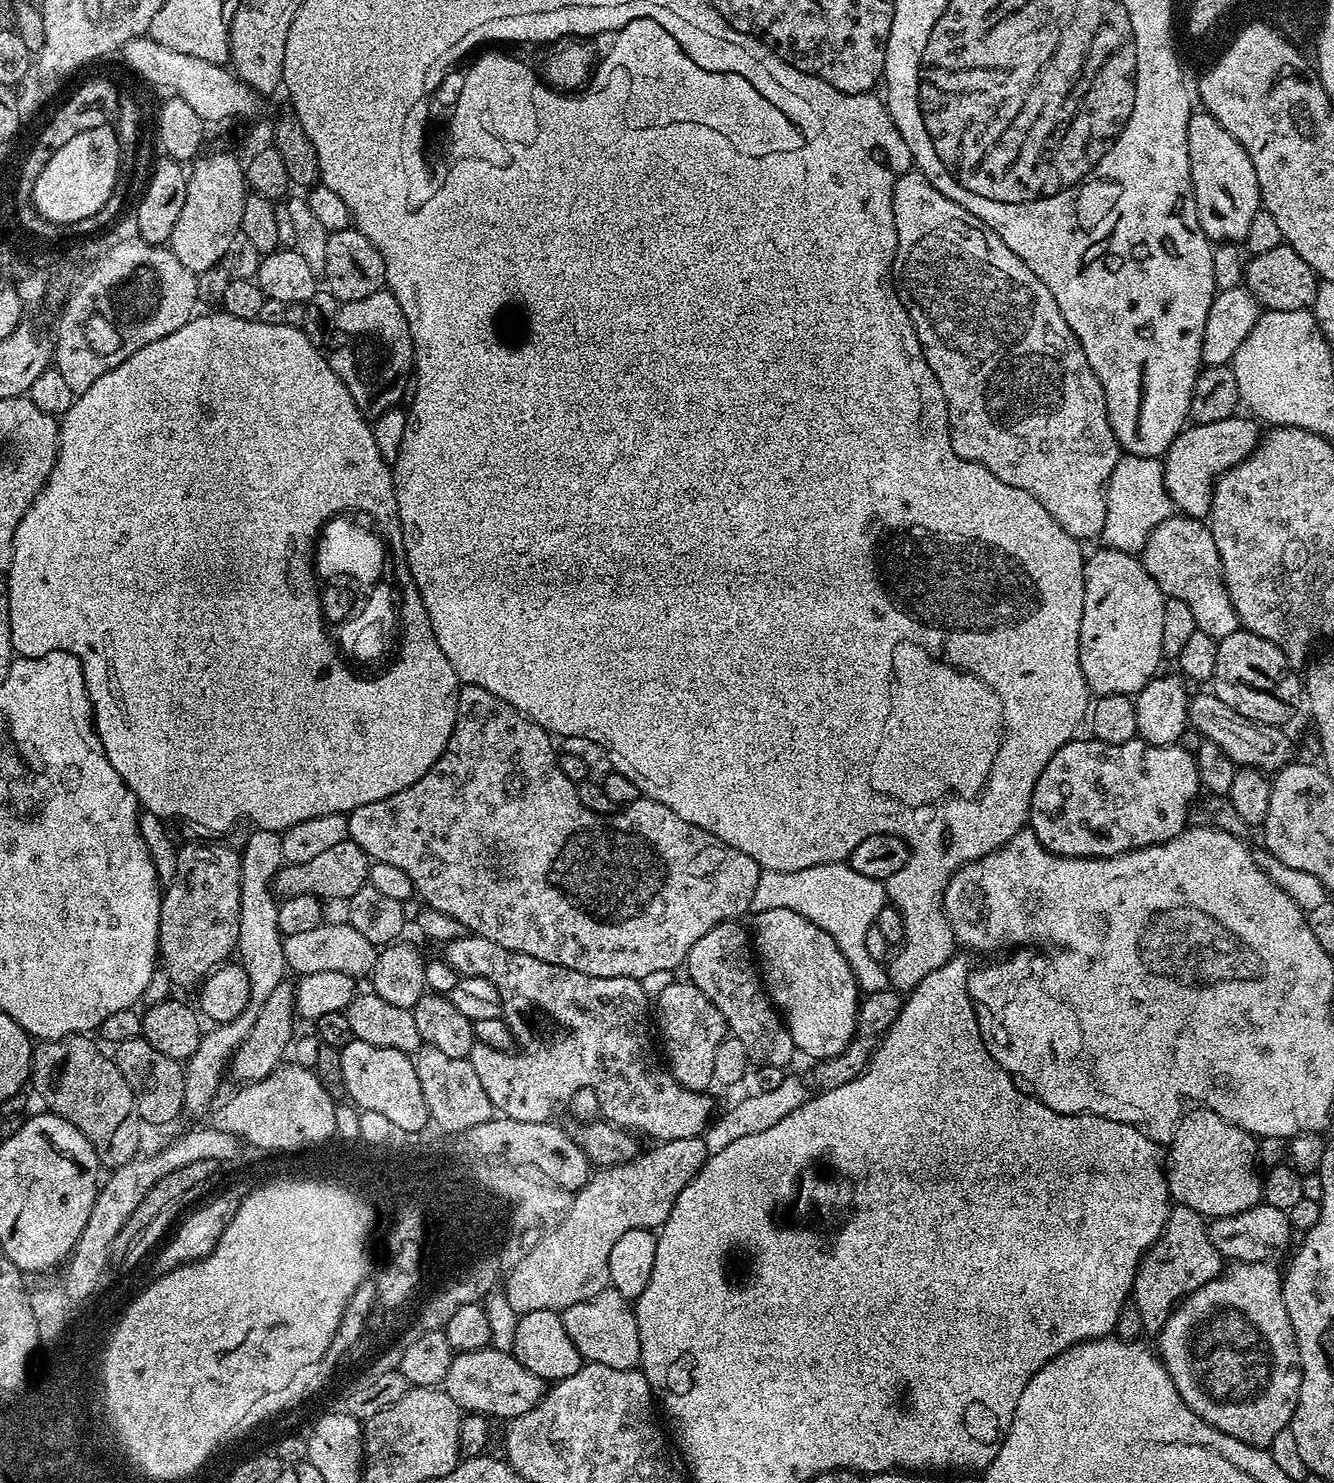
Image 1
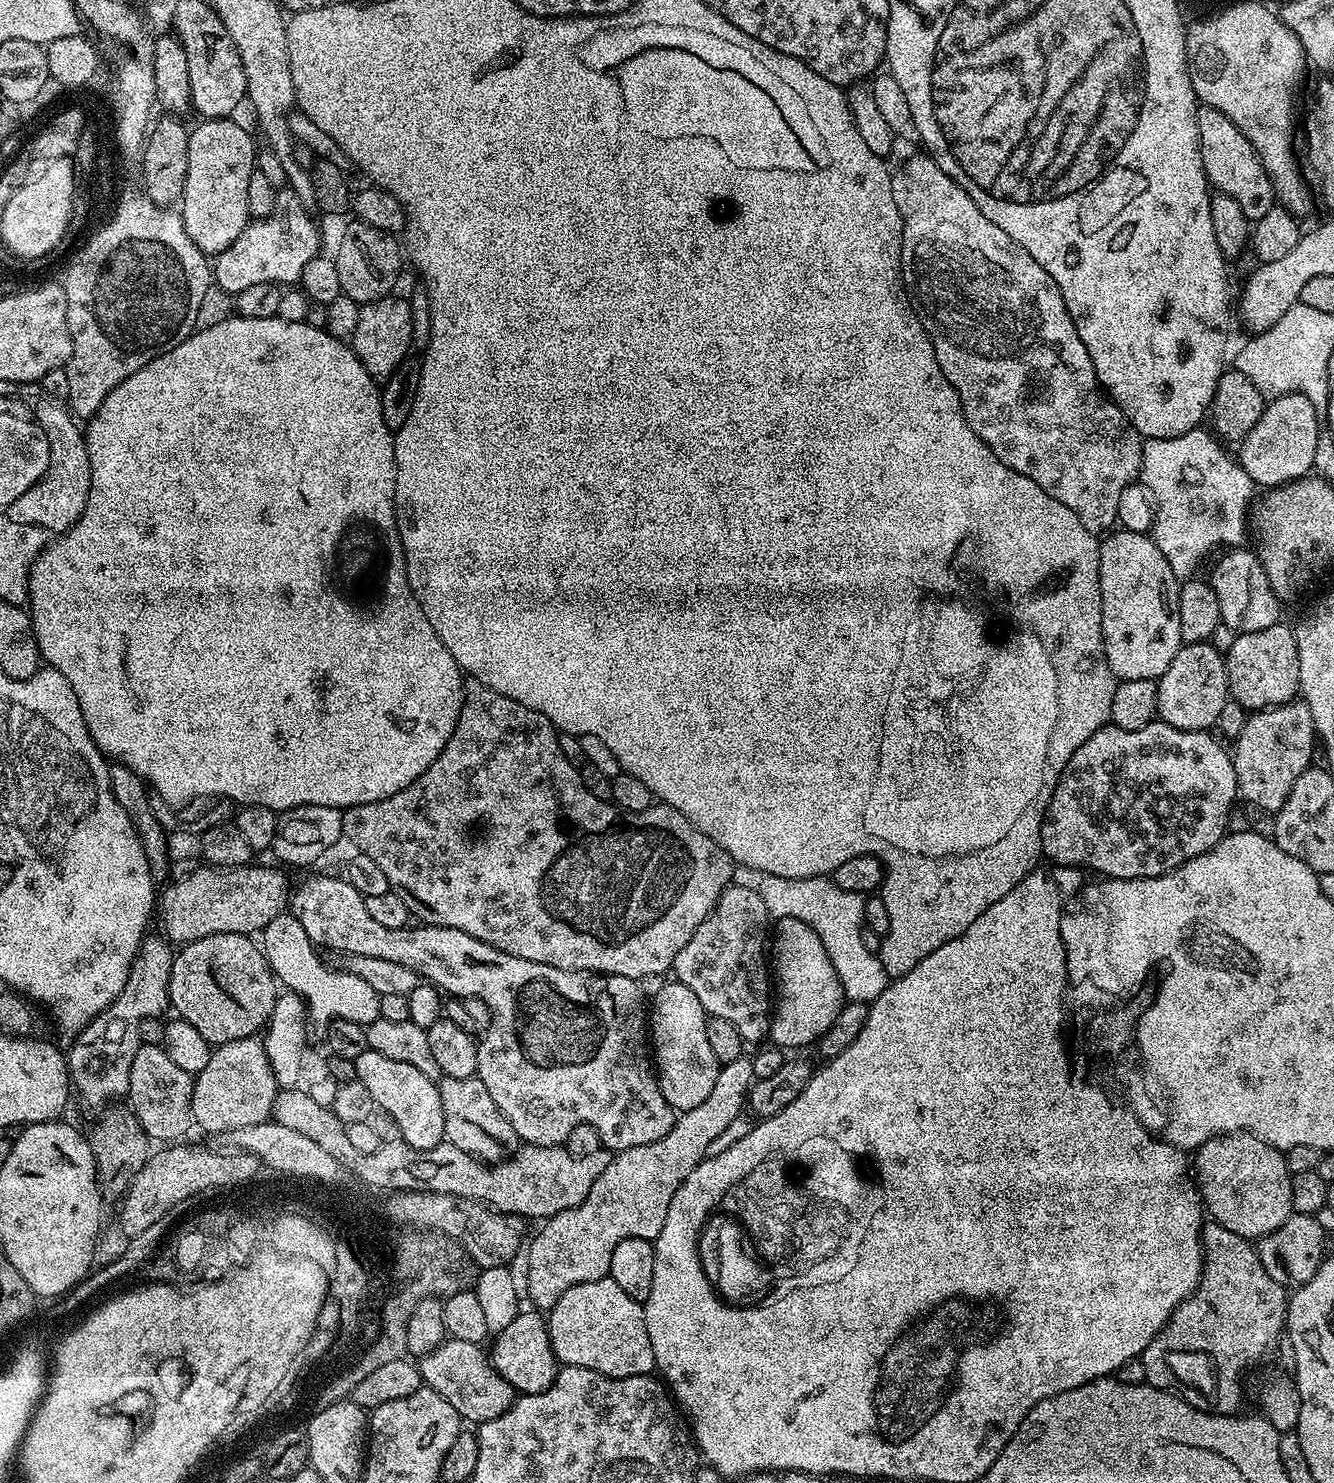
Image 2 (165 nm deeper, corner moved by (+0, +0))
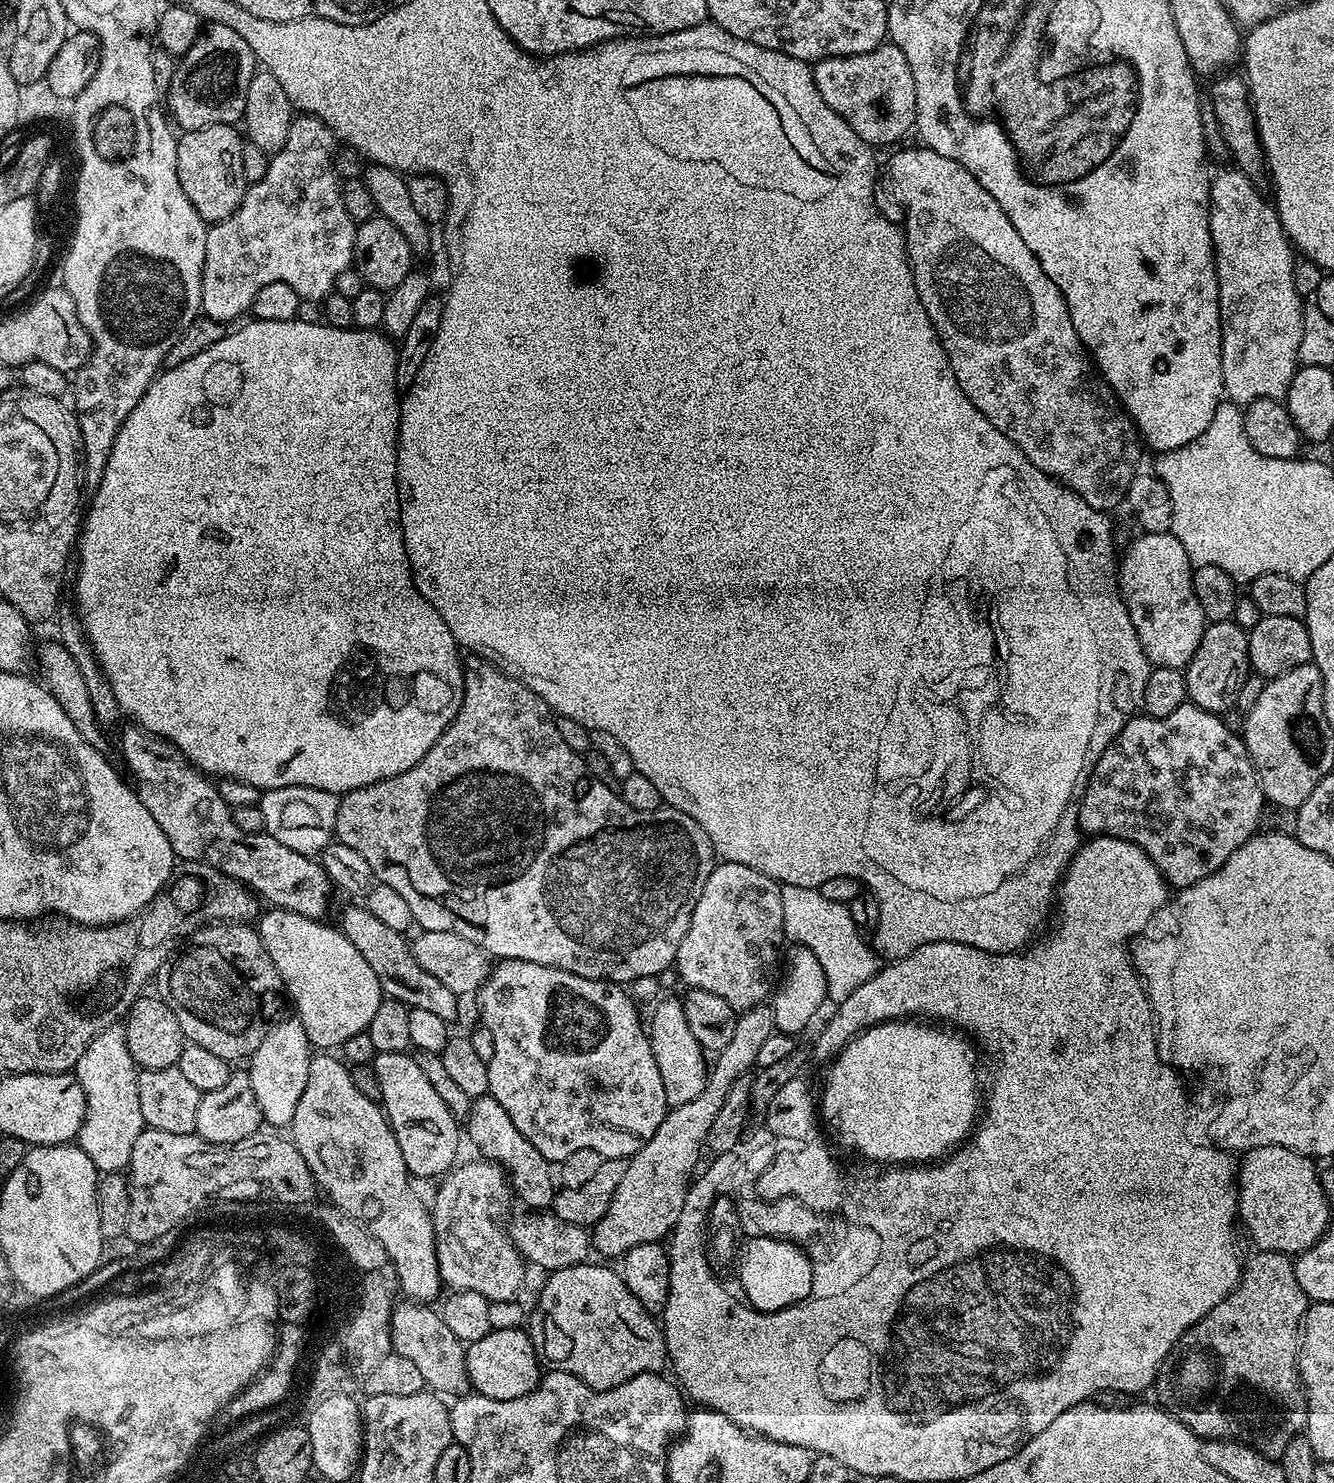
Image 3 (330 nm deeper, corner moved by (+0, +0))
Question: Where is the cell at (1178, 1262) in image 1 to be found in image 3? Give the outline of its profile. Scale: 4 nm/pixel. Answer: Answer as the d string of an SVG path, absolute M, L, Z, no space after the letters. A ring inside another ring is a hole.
M1261 1252L1255 1253L1256 1257L1252 1261L1243 1265L1240 1273L1240 1281L1236 1283L1236 1288L1225 1300L1218 1302L1210 1314L1206 1314L1199 1322L1190 1329L1184 1337L1176 1344L1176 1351L1164 1361L1160 1368L1160 1373L1156 1375L1154 1392L1160 1395L1159 1403L1167 1411L1176 1416L1194 1434L1198 1434L1204 1440L1213 1442L1239 1442L1241 1445L1248 1445L1253 1451L1260 1453L1265 1458L1283 1457L1286 1446L1296 1436L1301 1435L1308 1426L1308 1399L1304 1397L1304 1385L1300 1383L1300 1337L1302 1335L1302 1325L1304 1316L1307 1314L1310 1301L1308 1296L1298 1286L1296 1277L1296 1265L1283 1252Z

